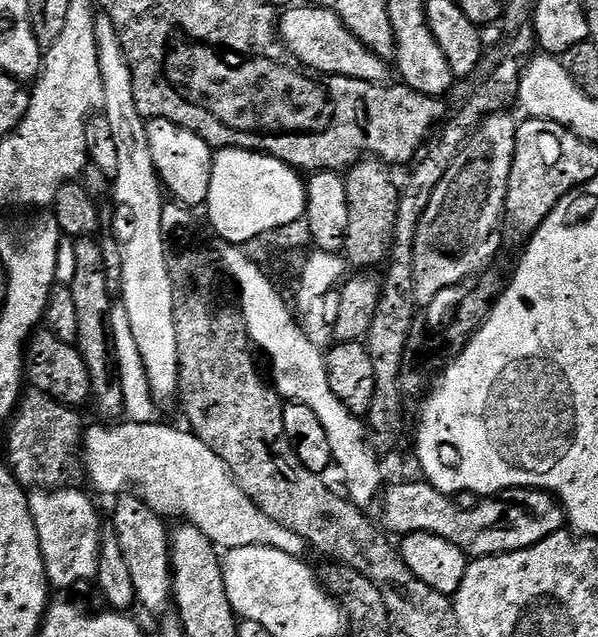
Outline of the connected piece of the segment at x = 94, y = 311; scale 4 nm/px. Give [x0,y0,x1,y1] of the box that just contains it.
[69,236,124,417]

